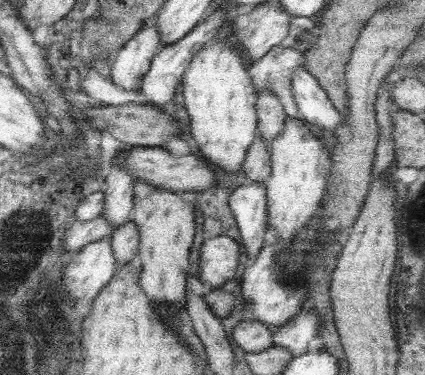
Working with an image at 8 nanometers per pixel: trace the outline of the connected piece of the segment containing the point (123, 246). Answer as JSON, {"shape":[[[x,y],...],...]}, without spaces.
{"shape":[[[127,221],[114,228],[107,239],[111,247],[111,254],[115,259],[116,268],[130,264],[129,262],[136,258],[138,234],[133,221]]]}

